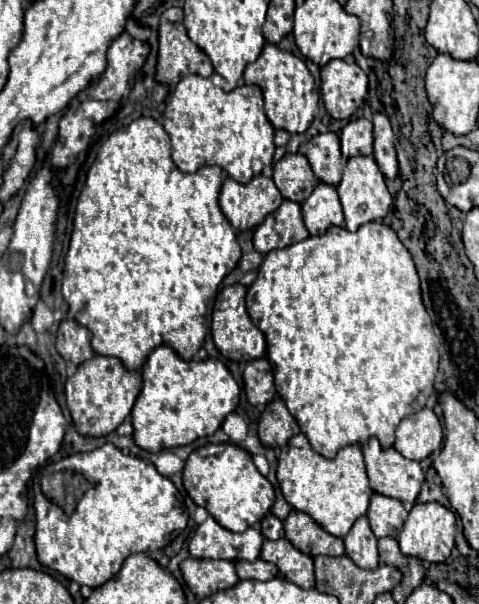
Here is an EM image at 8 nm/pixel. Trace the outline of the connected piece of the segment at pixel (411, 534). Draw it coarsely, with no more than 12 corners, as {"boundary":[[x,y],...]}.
{"boundary":[[416,503],[398,535],[400,551],[444,563],[456,517],[438,503]]}

